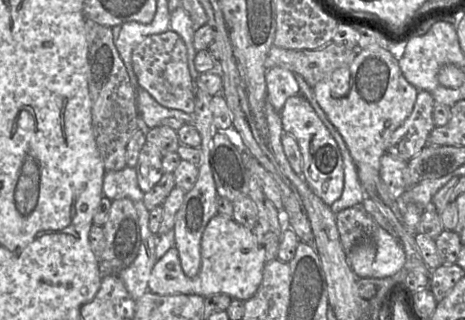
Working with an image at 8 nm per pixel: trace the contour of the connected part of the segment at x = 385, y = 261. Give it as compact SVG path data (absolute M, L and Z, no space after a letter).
M376 227L372 240L377 251L370 270L370 277L383 278L398 273L406 262L400 243L386 230Z

